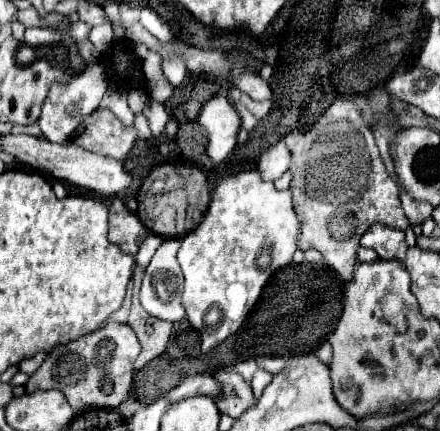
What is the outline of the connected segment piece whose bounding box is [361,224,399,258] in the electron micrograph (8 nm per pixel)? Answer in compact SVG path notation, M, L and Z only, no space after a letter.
M375 224L373 228L369 228L369 232L365 232L365 236L361 238L361 244L373 248L381 258L385 258L385 240L387 242L393 240L393 232L399 232L399 230L391 230L391 228L385 228L383 224Z

